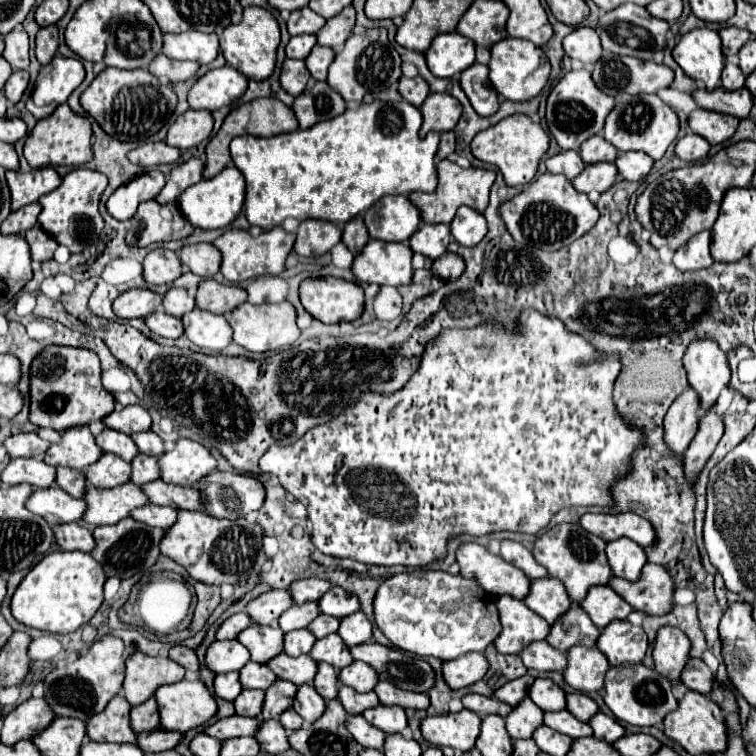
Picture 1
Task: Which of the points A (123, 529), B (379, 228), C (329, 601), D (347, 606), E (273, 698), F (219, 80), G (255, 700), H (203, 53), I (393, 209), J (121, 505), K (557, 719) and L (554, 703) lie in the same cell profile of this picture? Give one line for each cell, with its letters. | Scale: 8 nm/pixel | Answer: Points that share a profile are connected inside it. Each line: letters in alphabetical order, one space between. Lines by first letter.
A
B I
C D
E
F
G
H
J
K
L

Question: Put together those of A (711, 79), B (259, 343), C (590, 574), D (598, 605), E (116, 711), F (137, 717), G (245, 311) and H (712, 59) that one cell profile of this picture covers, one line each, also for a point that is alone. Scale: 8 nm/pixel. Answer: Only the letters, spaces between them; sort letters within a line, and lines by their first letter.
A H
B G
C
D
E
F

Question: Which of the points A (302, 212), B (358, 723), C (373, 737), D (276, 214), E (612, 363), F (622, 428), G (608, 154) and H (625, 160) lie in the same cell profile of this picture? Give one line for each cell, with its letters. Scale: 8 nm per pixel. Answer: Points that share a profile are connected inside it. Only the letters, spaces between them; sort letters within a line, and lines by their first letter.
A D
B C
E F
G
H

